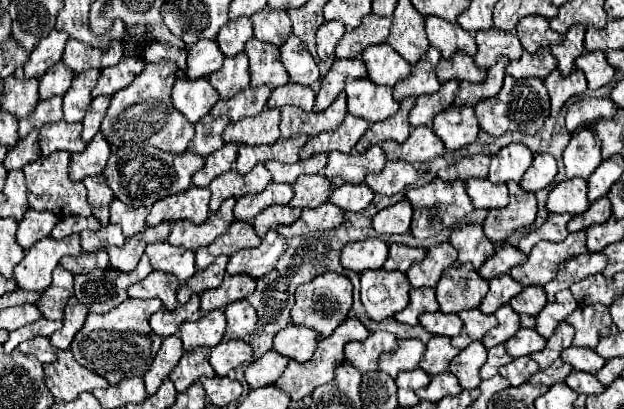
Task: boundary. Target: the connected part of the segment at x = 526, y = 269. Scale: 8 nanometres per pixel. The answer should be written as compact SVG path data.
M585 231L569 233L569 237L561 243L541 241L531 249L527 261L521 267L513 267L509 275L523 287L545 285L557 277L557 269L563 261L581 253L587 253Z

